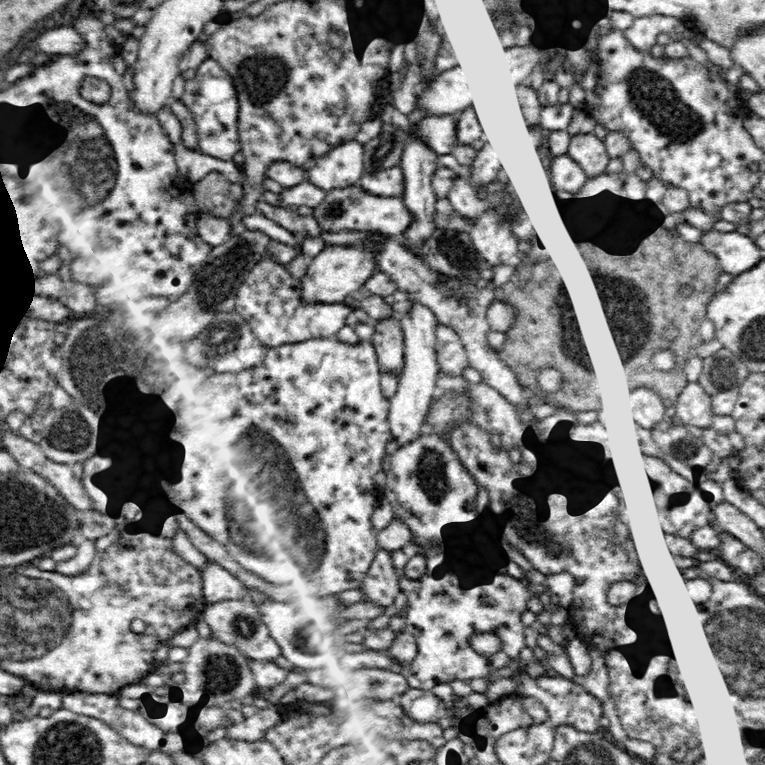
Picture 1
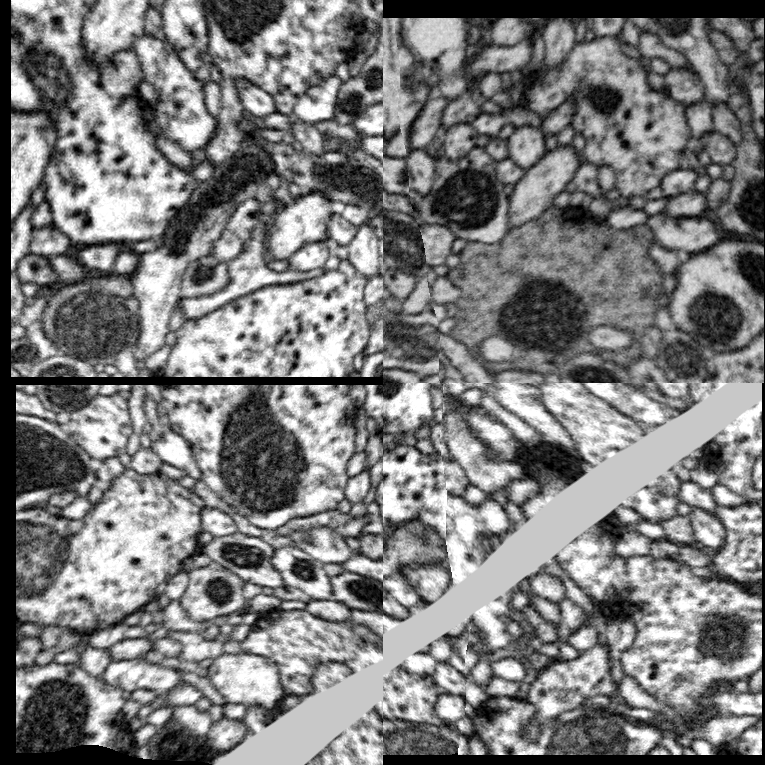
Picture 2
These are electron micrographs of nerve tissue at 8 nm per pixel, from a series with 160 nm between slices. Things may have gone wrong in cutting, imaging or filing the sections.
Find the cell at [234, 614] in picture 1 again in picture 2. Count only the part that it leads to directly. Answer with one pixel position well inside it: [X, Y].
[247, 555]

